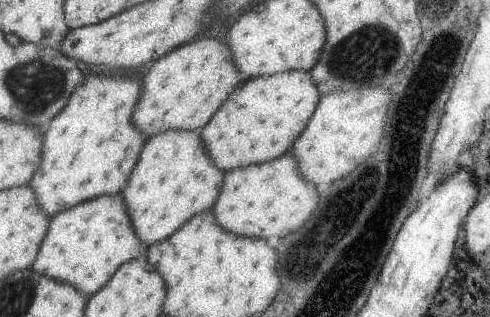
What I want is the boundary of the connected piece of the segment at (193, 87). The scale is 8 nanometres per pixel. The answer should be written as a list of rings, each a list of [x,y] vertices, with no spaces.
[[[204,37],[204,39],[184,43],[161,56],[156,62],[152,62],[148,73],[141,77],[140,94],[130,113],[131,124],[147,138],[170,130],[198,131],[206,125],[234,87],[243,81],[244,77],[234,69],[230,51],[223,39]]]

